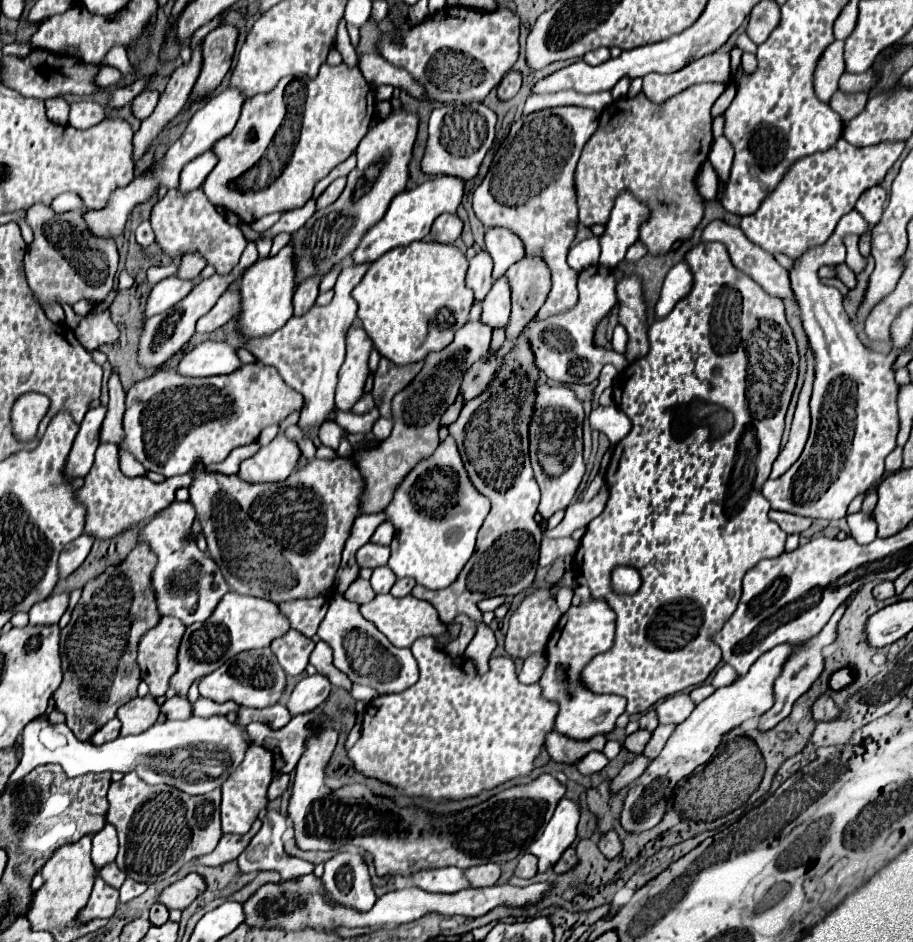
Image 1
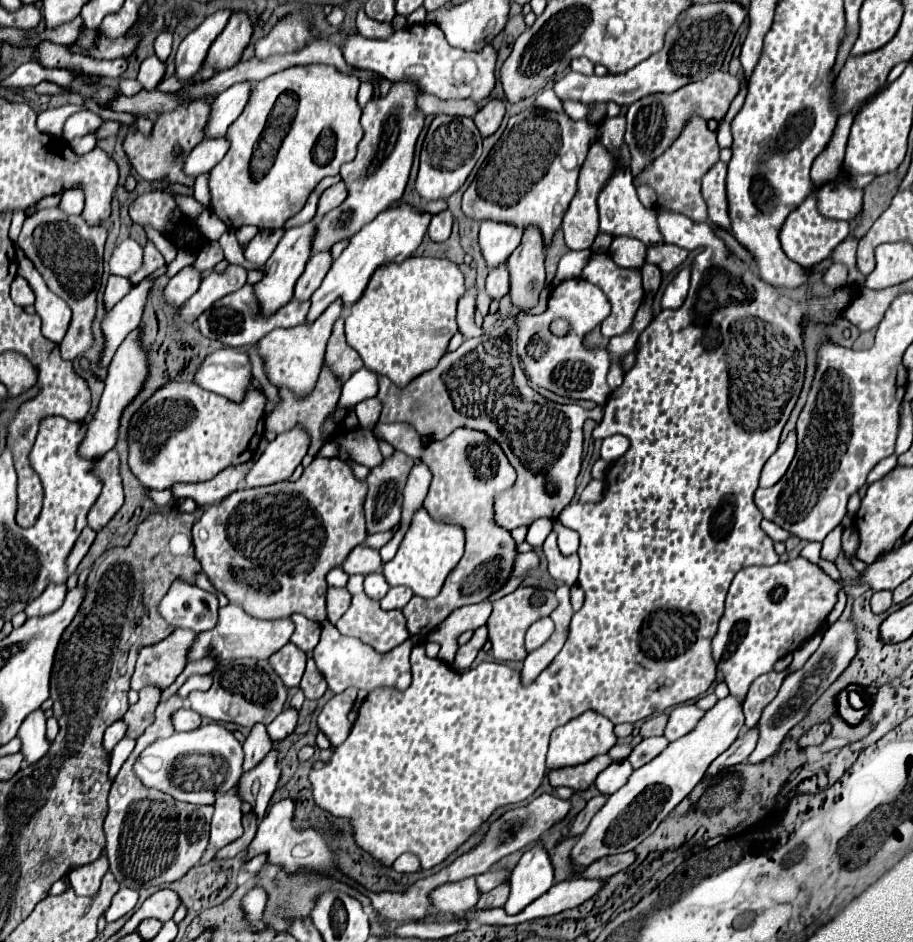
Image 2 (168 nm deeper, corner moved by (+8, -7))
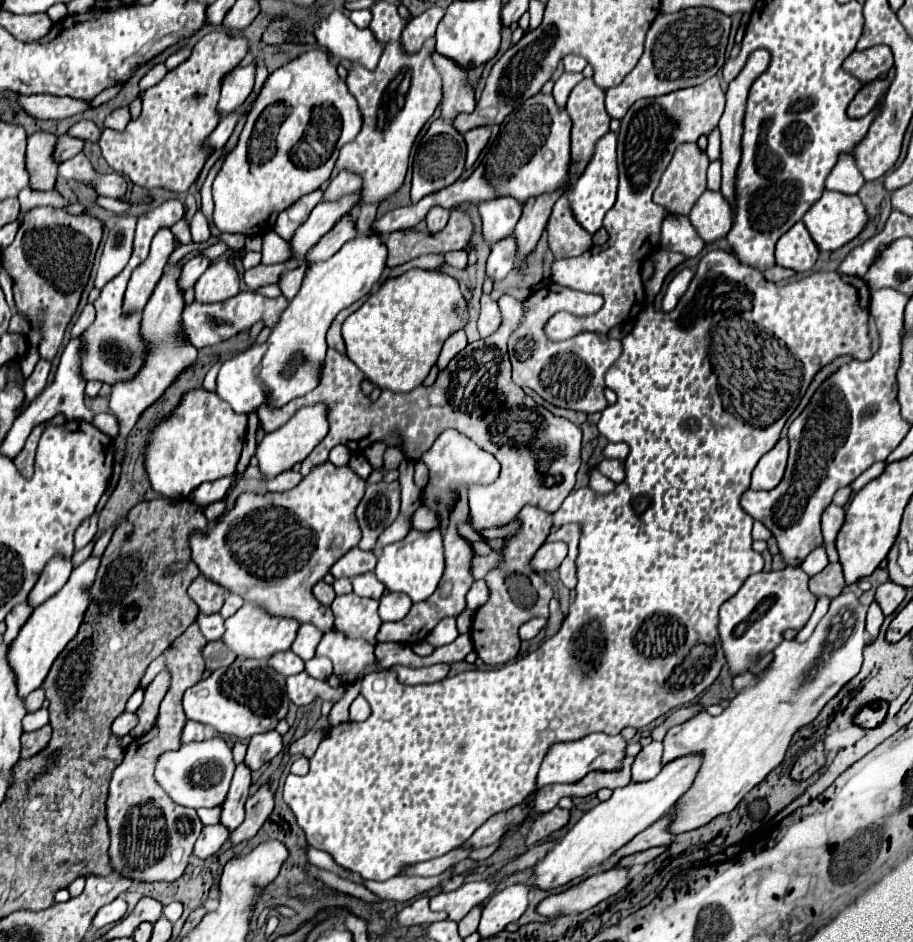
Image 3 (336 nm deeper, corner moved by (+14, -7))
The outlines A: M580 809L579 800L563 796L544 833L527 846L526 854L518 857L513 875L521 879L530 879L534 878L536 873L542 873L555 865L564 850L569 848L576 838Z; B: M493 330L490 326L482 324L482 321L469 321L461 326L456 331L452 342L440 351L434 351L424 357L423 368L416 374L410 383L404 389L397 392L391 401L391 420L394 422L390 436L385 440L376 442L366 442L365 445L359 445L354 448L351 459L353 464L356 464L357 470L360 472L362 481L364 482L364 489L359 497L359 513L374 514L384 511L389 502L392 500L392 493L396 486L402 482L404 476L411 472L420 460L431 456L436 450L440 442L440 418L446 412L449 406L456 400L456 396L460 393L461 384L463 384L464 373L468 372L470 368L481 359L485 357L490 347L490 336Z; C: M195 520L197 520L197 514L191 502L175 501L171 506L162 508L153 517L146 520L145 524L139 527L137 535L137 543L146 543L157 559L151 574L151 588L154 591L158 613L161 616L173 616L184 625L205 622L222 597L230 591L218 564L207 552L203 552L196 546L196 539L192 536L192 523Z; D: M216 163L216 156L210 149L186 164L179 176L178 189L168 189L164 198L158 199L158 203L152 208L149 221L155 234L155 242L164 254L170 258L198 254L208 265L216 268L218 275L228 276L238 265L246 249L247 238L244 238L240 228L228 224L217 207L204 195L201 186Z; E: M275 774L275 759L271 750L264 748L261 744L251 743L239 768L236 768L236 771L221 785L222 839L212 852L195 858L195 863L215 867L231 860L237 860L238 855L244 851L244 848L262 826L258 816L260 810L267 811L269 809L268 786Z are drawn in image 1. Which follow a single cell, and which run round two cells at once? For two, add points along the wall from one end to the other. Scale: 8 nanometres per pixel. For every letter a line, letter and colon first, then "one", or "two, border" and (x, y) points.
A: two, border (526, 851), (529, 851), (536, 858), (537, 872)
B: one
C: one
D: two, border (201, 187), (197, 187), (187, 193), (181, 193), (176, 189)
E: two, border (257, 819), (243, 834), (223, 834)

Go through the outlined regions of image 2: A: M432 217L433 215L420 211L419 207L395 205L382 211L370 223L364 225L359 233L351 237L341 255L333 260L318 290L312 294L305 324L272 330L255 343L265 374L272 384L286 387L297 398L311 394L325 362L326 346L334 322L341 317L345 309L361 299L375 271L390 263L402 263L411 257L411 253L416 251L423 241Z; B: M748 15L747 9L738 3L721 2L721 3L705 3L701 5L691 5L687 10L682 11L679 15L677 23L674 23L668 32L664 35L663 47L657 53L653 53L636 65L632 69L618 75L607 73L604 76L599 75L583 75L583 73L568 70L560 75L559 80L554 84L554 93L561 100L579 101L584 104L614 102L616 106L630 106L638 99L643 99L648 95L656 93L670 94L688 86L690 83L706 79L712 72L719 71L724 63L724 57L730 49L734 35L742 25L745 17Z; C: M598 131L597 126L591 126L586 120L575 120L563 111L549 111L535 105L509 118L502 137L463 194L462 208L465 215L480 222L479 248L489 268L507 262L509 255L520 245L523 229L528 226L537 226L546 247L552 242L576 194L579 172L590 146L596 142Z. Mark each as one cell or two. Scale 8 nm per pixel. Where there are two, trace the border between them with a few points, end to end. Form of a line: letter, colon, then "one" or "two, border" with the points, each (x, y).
A: two, border (344, 309), (337, 300), (332, 302), (312, 322), (305, 324)
B: one
C: two, border (480, 223), (484, 219), (491, 219), (518, 225), (522, 229)

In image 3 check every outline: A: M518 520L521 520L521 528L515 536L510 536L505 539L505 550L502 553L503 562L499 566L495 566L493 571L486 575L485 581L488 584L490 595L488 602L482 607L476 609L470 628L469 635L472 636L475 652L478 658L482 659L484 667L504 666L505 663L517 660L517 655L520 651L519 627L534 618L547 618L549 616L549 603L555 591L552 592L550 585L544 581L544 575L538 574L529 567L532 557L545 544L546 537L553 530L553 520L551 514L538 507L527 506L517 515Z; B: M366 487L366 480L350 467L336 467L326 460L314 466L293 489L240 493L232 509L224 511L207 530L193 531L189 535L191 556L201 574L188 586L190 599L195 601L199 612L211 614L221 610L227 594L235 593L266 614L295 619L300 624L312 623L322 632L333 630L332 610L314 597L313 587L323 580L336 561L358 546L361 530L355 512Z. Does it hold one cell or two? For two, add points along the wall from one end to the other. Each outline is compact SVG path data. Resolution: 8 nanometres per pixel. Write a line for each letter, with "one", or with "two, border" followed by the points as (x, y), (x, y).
A: one
B: two, border (201, 574), (215, 582), (227, 593)

